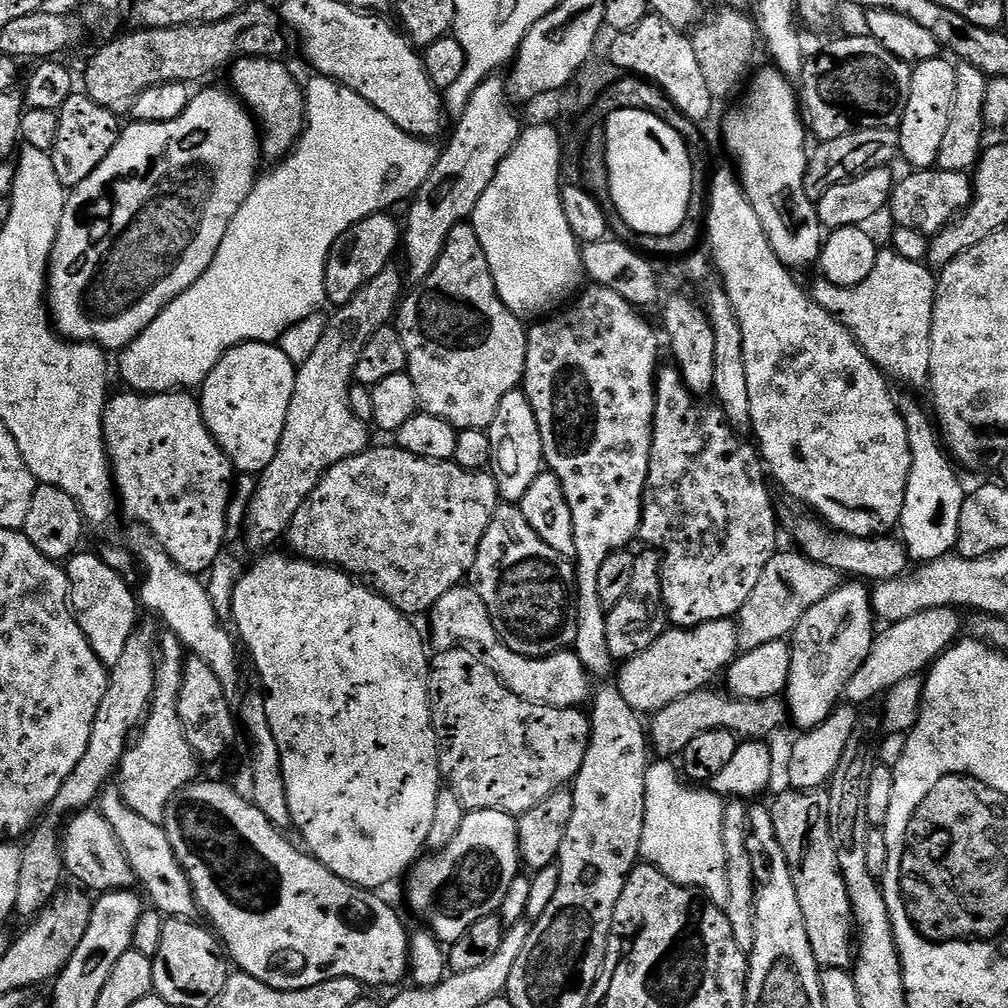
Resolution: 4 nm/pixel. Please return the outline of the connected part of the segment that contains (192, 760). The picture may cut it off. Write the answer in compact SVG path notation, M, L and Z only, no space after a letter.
M165 631L163 635L158 640L156 693L152 695L152 706L134 743L124 755L118 773L118 780L121 780L118 787L126 806L130 806L134 814L142 814L142 818L150 818L150 822L155 824L163 821L169 802L175 800L178 792L187 784L197 783L202 767L196 751L190 742L186 742L182 718L178 718L178 694L182 690L186 649L172 632Z

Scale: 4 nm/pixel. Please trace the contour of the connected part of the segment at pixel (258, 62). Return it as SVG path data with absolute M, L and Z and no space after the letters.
M246 56L231 65L230 88L241 104L258 121L262 133L262 152L272 162L279 162L288 155L304 131L305 89L292 77L292 72L279 59L262 56Z

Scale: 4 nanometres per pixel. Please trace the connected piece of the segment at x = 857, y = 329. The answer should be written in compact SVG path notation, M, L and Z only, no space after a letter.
M891 250L877 251L874 270L858 286L838 286L823 278L817 278L810 284L812 299L822 306L835 320L840 320L842 326L855 338L857 346L874 362L877 368L888 377L889 381L896 380L908 390L925 387L930 374L930 334L934 322L934 302L936 301L937 277L927 263L919 264L902 258Z

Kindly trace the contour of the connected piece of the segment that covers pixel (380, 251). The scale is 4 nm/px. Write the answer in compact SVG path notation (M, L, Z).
M388 214L368 216L362 222L353 224L350 230L346 230L346 234L342 234L342 238L338 238L328 255L324 279L324 295L329 305L349 304L354 294L358 294L358 290L362 290L362 286L370 282L370 278L389 267L391 260L388 259L395 252L397 255L402 244L401 225L395 224L390 217Z

